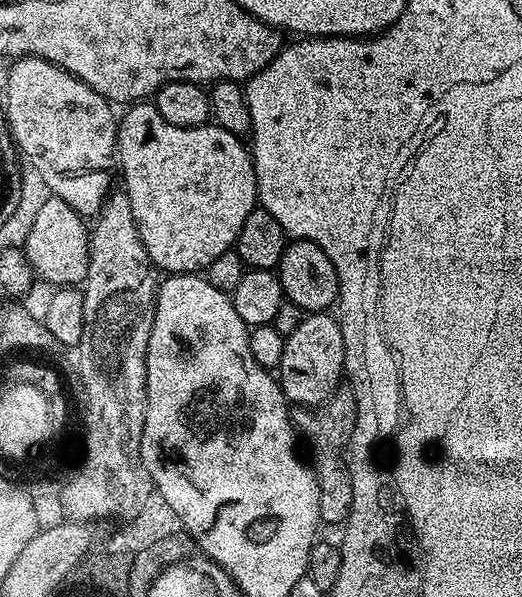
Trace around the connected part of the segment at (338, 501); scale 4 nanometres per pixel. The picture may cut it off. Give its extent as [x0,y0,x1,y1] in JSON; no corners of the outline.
[291,386,358,525]

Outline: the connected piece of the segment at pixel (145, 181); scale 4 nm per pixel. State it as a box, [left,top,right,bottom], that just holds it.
[116,102,257,273]

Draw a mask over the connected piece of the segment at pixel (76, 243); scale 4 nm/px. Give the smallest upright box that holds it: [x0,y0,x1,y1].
[23,195,90,286]

